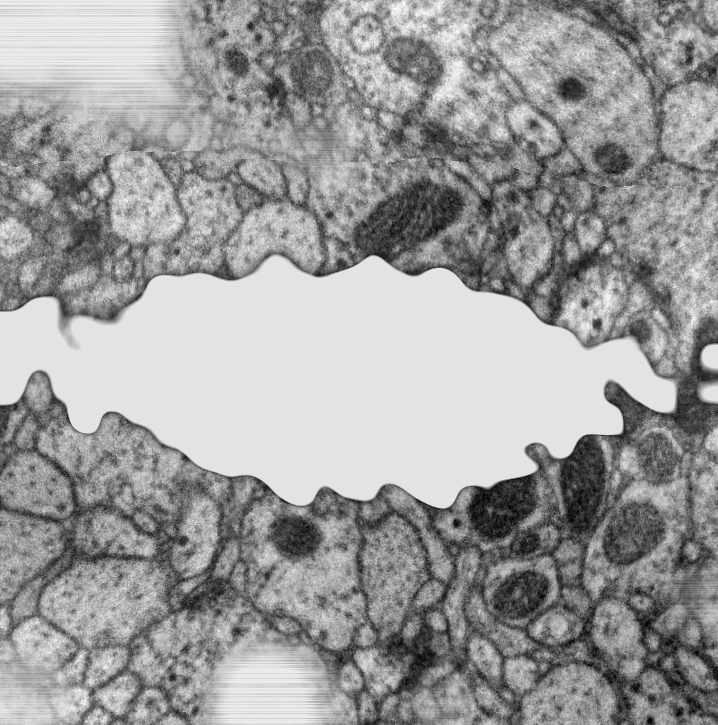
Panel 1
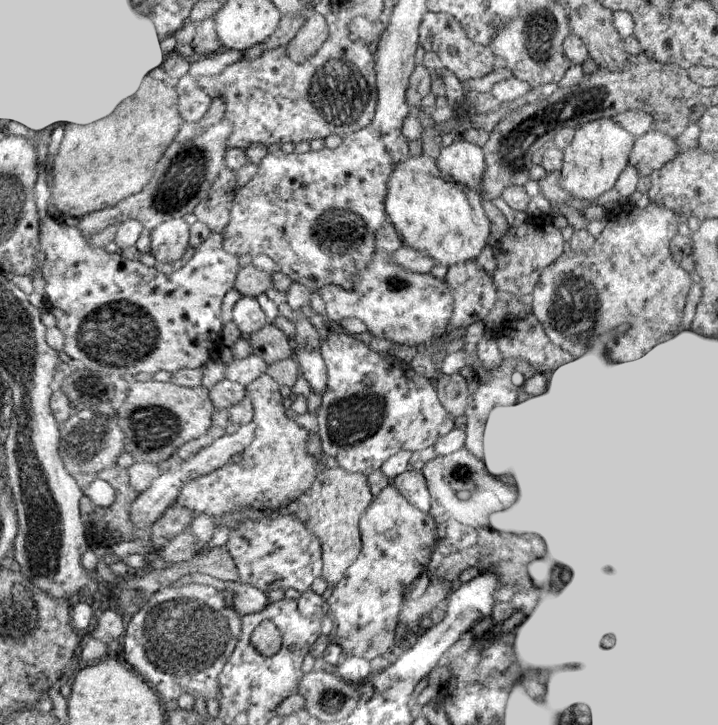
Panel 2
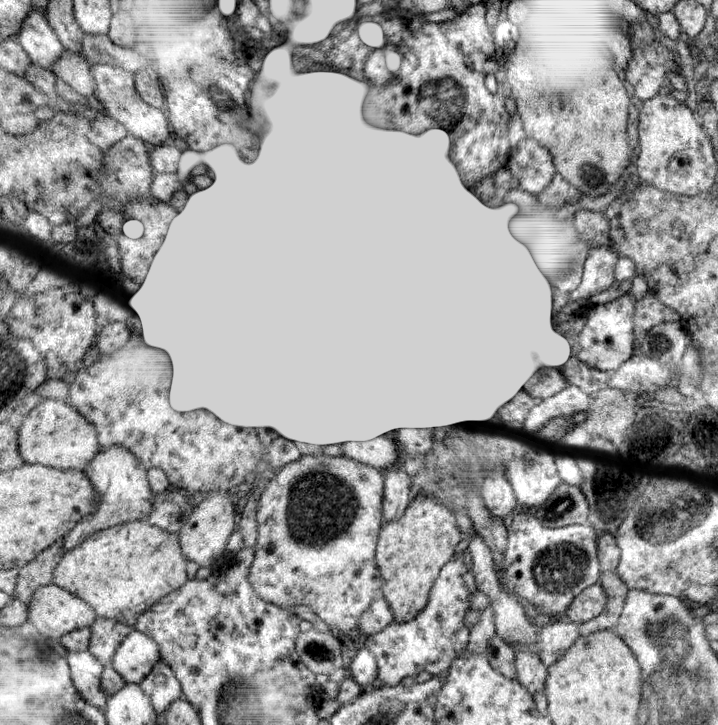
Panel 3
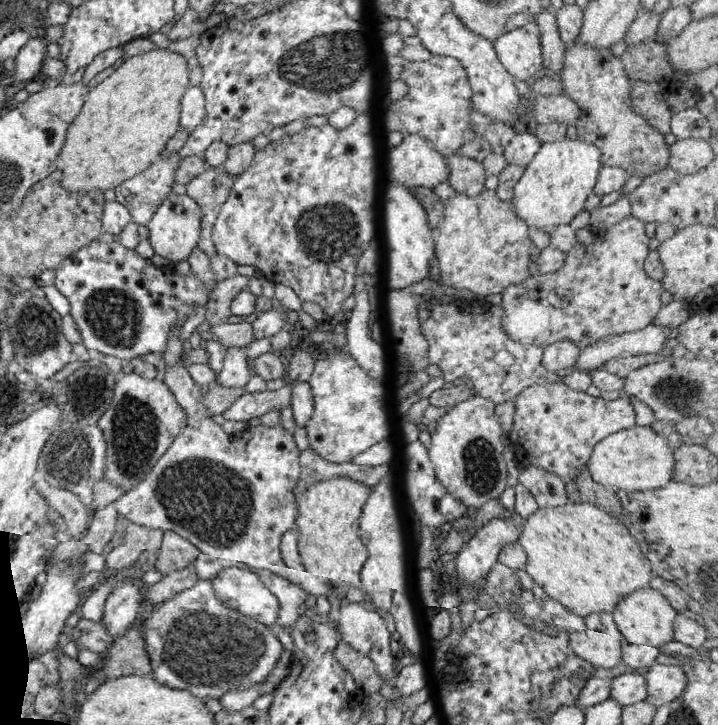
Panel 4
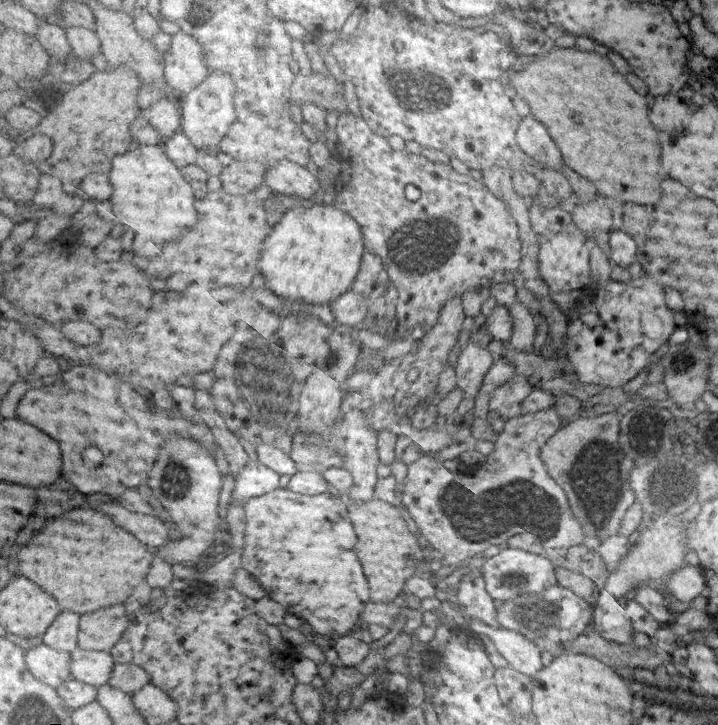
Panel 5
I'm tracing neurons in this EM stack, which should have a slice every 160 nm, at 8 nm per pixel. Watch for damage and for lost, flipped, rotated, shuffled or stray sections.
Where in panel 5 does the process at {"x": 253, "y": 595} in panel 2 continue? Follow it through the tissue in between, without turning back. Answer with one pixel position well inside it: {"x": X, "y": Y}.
{"x": 515, "y": 572}

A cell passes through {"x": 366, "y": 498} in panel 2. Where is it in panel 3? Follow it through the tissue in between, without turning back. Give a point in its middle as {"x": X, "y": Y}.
{"x": 409, "y": 553}

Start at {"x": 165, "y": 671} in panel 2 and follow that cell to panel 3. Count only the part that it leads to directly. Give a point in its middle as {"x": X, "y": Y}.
{"x": 589, "y": 603}

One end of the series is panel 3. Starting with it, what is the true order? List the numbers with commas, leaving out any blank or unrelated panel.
3, 1, 5, 4, 2

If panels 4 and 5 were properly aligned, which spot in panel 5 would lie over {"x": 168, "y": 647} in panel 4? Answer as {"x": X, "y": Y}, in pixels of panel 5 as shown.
{"x": 567, "y": 625}

